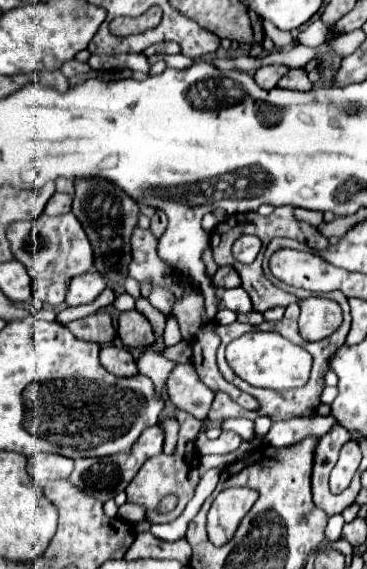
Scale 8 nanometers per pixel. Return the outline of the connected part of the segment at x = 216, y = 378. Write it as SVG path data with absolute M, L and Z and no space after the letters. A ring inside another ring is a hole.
M209 323L207 327L201 327L195 335L195 341L193 341L193 363L195 363L195 369L201 377L201 381L213 389L215 393L217 391L225 391L229 395L237 395L239 389L233 387L231 383L227 383L217 367L217 361L215 361L215 353L217 353L217 347L219 347L219 339L217 335L213 335L213 323Z

